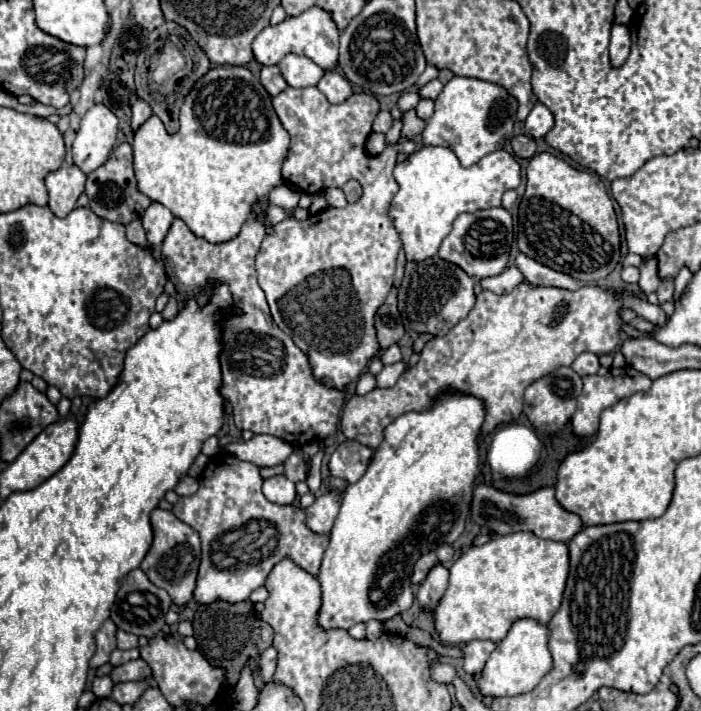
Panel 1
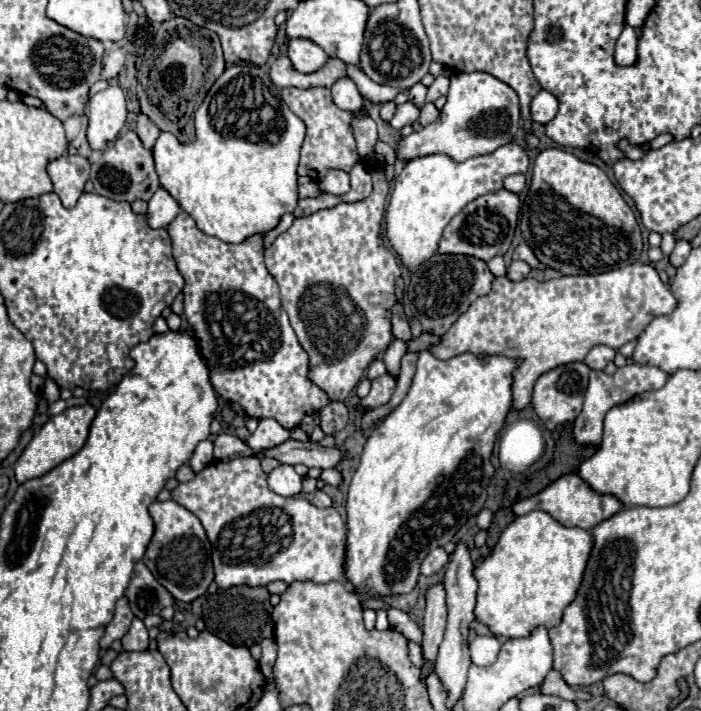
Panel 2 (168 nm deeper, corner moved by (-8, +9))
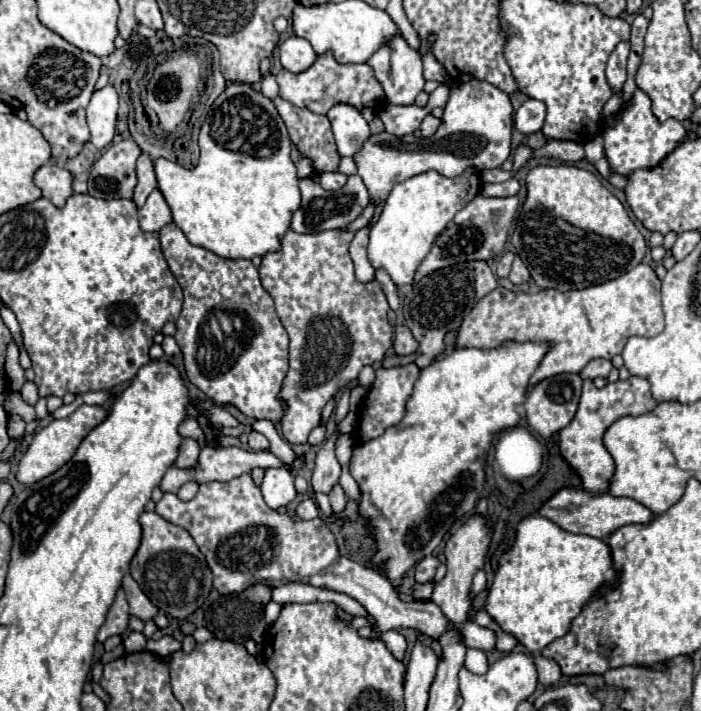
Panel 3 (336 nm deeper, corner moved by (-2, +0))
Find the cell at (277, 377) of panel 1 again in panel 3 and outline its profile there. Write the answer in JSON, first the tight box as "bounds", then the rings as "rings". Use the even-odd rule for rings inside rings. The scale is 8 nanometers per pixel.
{"bounds":[160,224,288,422],"rings":[[[166,224],[160,230],[160,242],[164,258],[184,290],[184,304],[176,320],[178,332],[174,338],[184,354],[184,370],[188,380],[218,406],[232,404],[250,418],[282,422],[286,404],[278,398],[278,394],[288,372],[288,334],[276,316],[272,296],[260,284],[258,268],[250,260],[228,260],[206,248],[190,244],[176,224]]]}

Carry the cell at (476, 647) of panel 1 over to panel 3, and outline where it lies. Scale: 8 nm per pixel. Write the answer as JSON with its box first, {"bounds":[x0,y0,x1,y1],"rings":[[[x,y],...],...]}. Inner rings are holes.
{"bounds":[464,650,490,674],"rings":[[[468,650],[468,652],[466,652],[466,662],[464,662],[464,666],[466,666],[470,672],[474,672],[474,674],[484,674],[484,672],[488,670],[490,662],[488,662],[486,652],[482,652],[482,650]]]}

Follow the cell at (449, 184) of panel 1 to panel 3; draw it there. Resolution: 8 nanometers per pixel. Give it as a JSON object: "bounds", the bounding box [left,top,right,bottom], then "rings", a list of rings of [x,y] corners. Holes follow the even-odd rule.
{"bounds":[368,168,480,286],"rings":[[[466,168],[466,172],[456,178],[446,178],[434,170],[428,170],[394,186],[386,198],[380,220],[370,230],[368,260],[372,266],[382,266],[396,286],[412,284],[414,274],[430,252],[436,236],[446,228],[456,212],[480,194],[480,188],[480,172],[476,168]]]}

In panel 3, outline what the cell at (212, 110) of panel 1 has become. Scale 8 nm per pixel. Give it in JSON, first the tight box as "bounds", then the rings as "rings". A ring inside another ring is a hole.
{"bounds":[154,82,300,258],"rings":[[[230,82],[226,86],[226,90],[216,98],[216,102],[212,104],[212,112],[206,116],[200,134],[198,134],[198,144],[200,144],[200,160],[194,168],[184,168],[176,162],[170,162],[166,158],[158,158],[154,160],[154,172],[156,172],[156,180],[158,180],[158,190],[164,194],[170,210],[172,210],[172,218],[174,224],[186,234],[186,238],[194,244],[194,246],[202,246],[222,258],[254,258],[254,256],[264,256],[266,252],[278,250],[280,248],[280,238],[284,236],[284,232],[290,228],[290,220],[292,214],[298,210],[300,206],[300,190],[298,190],[298,176],[296,176],[296,166],[290,158],[290,136],[286,130],[286,124],[282,122],[282,118],[278,116],[272,100],[268,100],[262,92],[254,90],[250,84],[242,84],[242,82]]]}

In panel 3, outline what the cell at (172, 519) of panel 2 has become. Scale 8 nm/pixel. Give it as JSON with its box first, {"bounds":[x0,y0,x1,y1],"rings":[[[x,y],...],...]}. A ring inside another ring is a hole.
{"bounds":[130,512,212,620],"rings":[[[142,512],[140,524],[142,544],[130,564],[130,574],[140,584],[144,594],[154,602],[154,606],[178,620],[184,620],[212,590],[212,572],[206,558],[184,528],[164,520],[156,512]]]}

